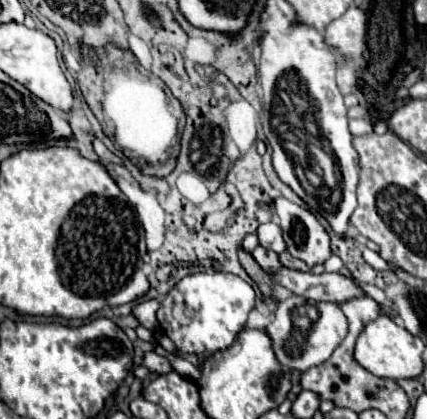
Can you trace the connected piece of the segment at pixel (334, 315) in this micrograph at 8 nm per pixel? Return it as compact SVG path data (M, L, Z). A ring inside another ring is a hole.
M289 297L285 301L279 301L273 313L273 321L269 327L265 327L277 361L291 369L305 373L311 367L317 367L325 363L335 347L345 339L347 335L347 317L343 315L341 307L331 301L309 301L303 297Z

